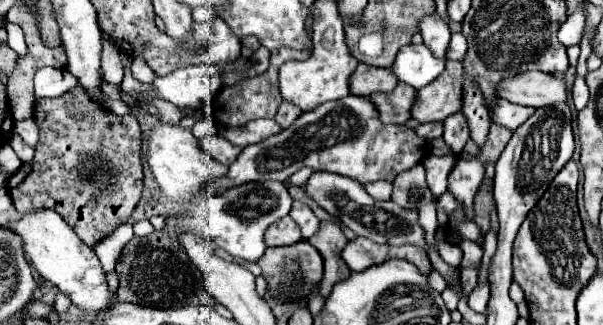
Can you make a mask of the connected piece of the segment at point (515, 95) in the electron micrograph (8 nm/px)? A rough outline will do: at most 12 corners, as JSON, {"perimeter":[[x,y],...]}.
{"perimeter":[[525,72],[499,82],[501,98],[521,106],[567,100],[563,78]]}

